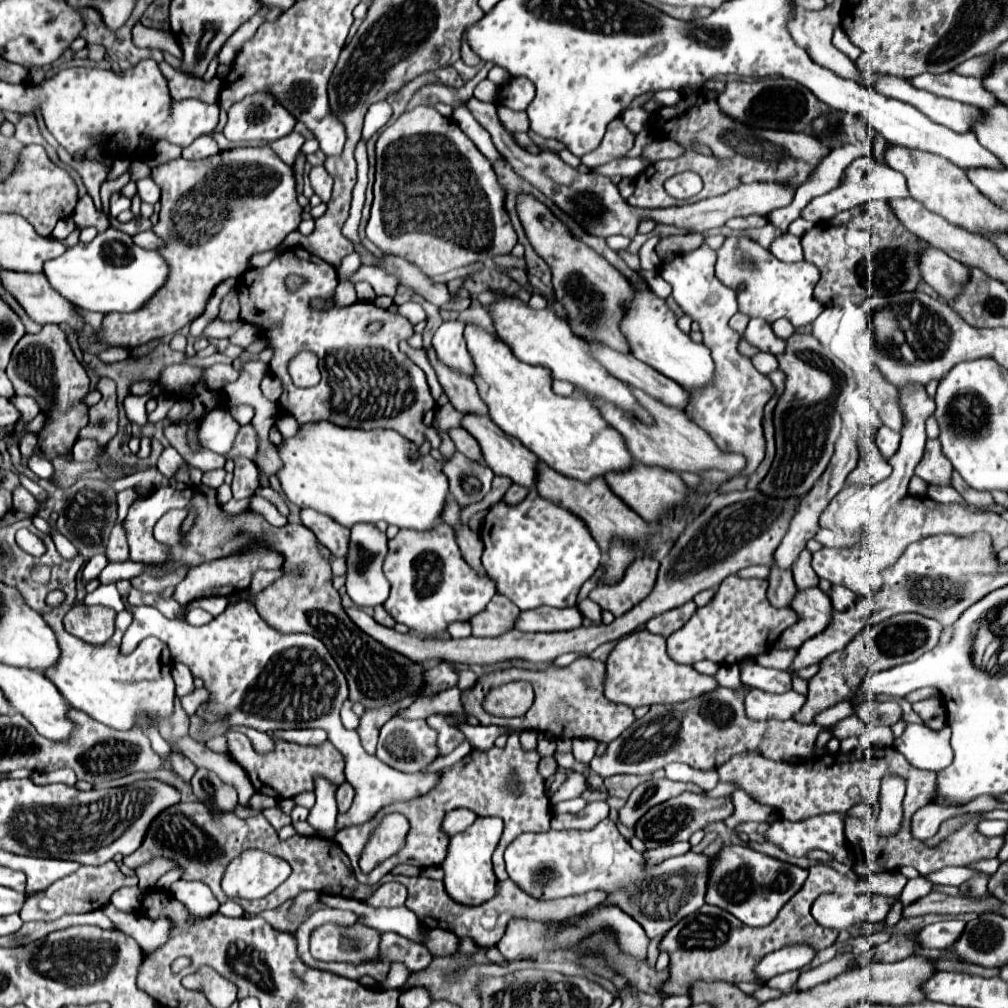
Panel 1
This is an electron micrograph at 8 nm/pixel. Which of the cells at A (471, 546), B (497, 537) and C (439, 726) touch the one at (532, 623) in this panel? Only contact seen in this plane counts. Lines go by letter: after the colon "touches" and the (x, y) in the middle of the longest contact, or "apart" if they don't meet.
A: apart
B: touches (548, 605)
C: apart

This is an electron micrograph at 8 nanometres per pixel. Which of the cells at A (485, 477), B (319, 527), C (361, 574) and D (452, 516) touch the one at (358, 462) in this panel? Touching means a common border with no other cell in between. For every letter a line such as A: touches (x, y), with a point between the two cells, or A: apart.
A: touches (446, 477)
B: touches (326, 515)
C: touches (363, 523)
D: touches (444, 509)

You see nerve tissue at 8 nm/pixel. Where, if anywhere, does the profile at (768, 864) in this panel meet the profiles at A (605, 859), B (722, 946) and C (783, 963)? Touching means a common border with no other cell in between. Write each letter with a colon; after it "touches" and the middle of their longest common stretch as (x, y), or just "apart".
A: touches (708, 879)
B: touches (763, 925)
C: apart

